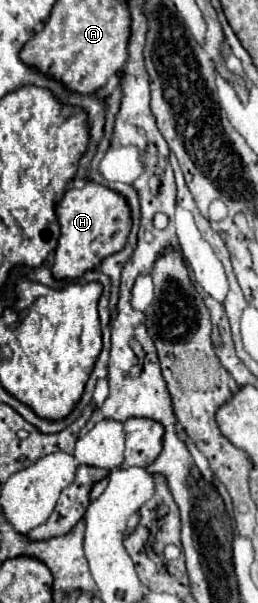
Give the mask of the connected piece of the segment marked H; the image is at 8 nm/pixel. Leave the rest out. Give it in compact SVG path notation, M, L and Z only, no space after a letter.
M96 182L66 190L56 210L62 234L52 258L52 274L60 280L78 278L84 272L94 270L106 256L120 252L132 228L132 216L126 198Z

